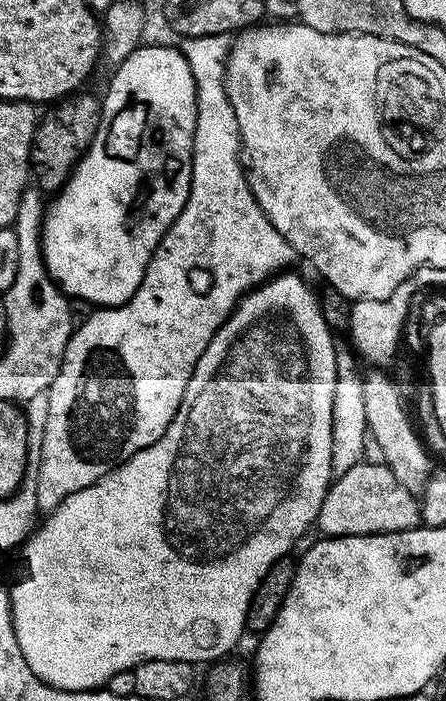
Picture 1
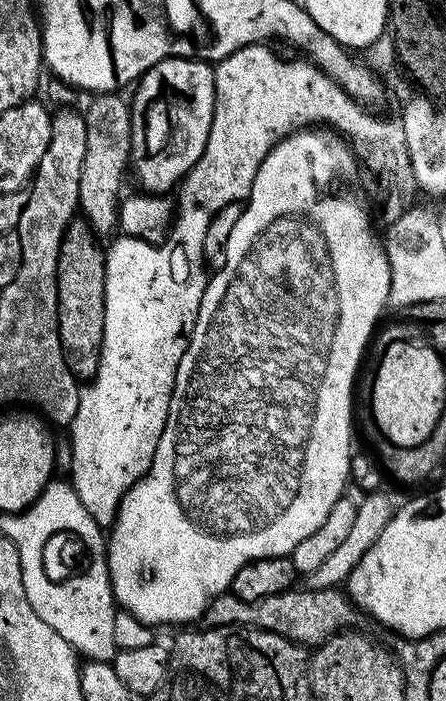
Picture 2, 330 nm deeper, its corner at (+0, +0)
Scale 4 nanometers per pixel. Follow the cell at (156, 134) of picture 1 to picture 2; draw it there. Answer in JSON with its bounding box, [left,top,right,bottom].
[130,56,216,194]

